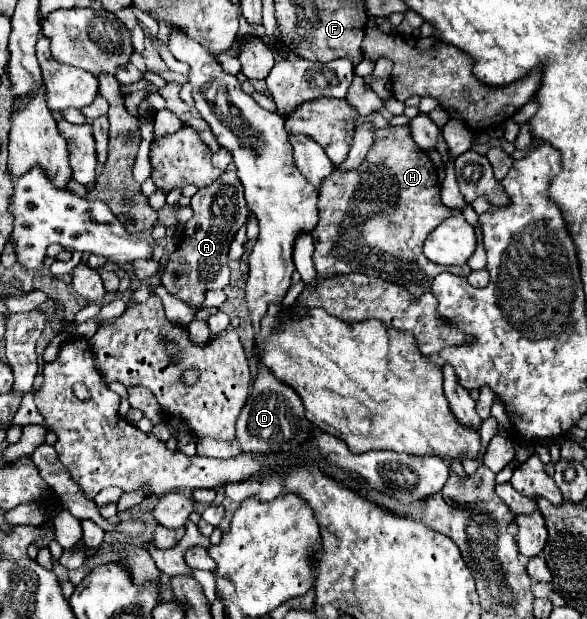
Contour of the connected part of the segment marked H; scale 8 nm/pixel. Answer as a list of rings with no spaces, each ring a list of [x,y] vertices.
[[[408,126],[391,130],[391,127],[377,129],[376,140],[365,158],[365,162],[351,172],[333,170],[327,180],[323,180],[319,190],[319,224],[315,226],[313,240],[315,240],[315,270],[319,276],[333,276],[333,274],[349,274],[349,272],[365,272],[367,276],[379,276],[387,282],[399,286],[411,286],[415,296],[423,296],[429,292],[431,280],[441,272],[451,272],[457,276],[467,277],[471,273],[469,264],[463,266],[439,266],[433,264],[423,256],[423,240],[427,234],[437,228],[447,216],[461,214],[459,208],[447,208],[441,202],[441,186],[437,178],[435,164],[431,164],[429,154],[419,148],[411,136]]]

